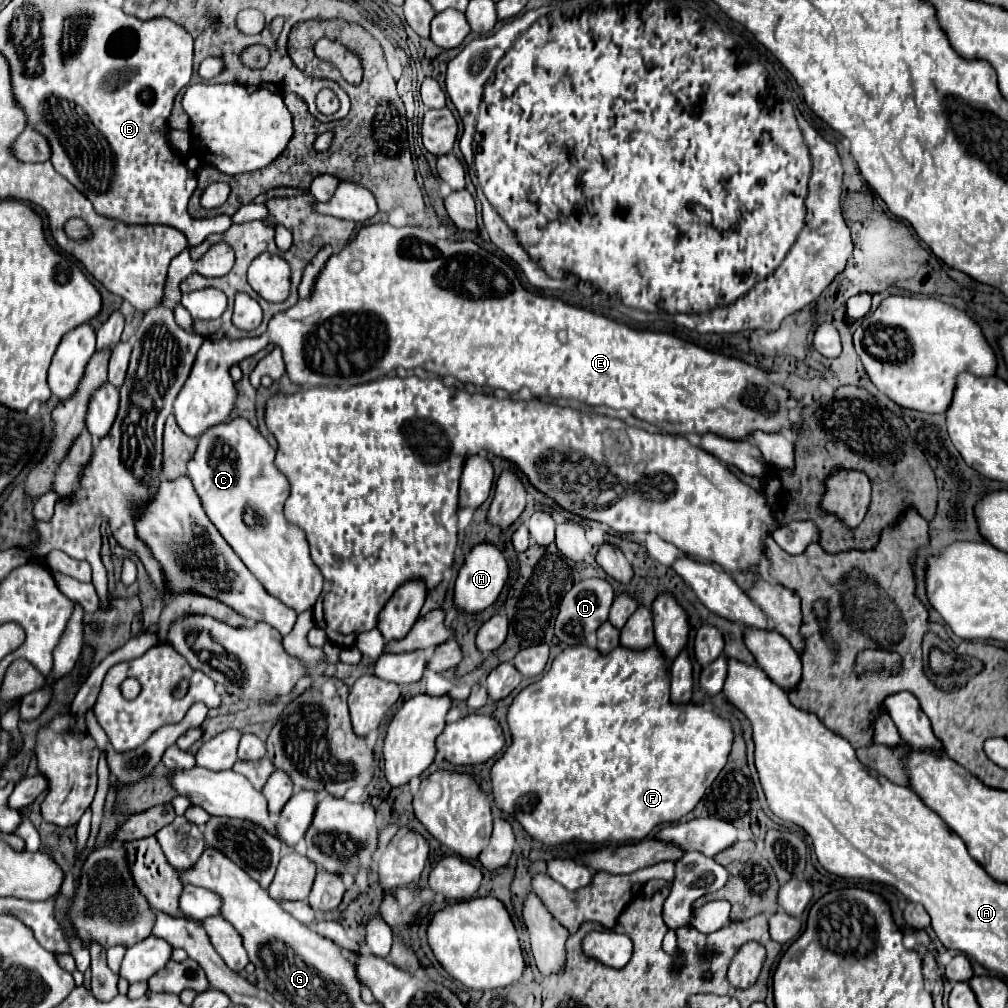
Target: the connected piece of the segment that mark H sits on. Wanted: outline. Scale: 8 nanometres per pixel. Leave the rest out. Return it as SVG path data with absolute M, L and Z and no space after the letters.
M480 544L480 546L472 548L472 552L466 556L466 560L458 572L456 584L454 584L454 606L466 614L482 612L484 608L488 608L490 604L496 602L498 594L502 592L502 588L506 584L506 578L508 578L508 564L496 546Z

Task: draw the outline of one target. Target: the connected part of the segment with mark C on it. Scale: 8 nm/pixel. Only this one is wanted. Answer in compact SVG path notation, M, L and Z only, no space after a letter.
M236 418L232 422L218 424L200 436L198 448L192 460L188 462L188 476L196 488L196 494L202 500L202 506L210 522L218 528L222 538L226 538L226 542L240 556L246 568L262 582L268 594L282 600L286 606L294 608L300 614L312 608L316 598L320 596L322 574L310 560L310 550L308 550L304 532L284 518L282 508L284 508L286 496L290 494L290 486L284 474L276 470L274 456L276 456L276 450L266 442L266 438L248 420Z

